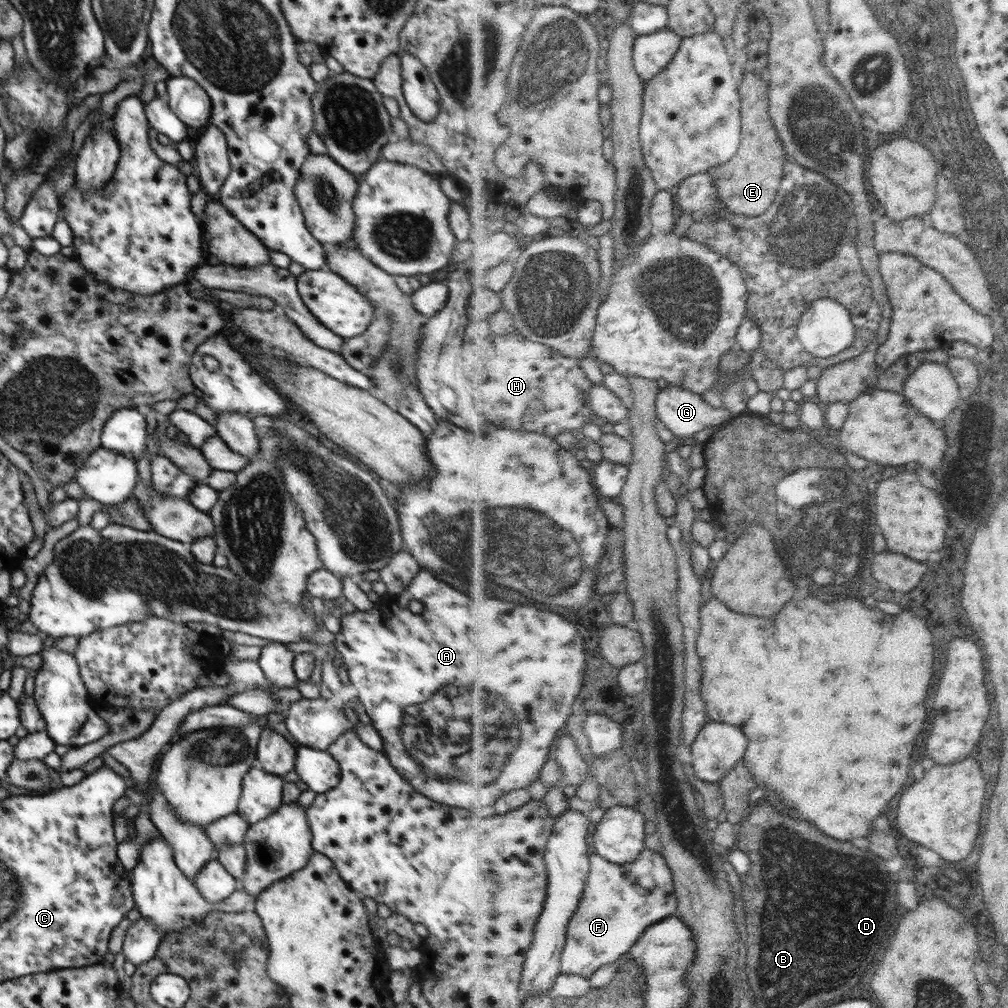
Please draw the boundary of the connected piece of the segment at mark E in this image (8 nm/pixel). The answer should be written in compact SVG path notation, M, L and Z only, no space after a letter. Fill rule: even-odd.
M746 74L739 86L744 104L744 144L732 164L712 168L710 173L720 189L721 201L736 214L760 216L774 204L784 180L788 152L770 116L770 86L760 75Z

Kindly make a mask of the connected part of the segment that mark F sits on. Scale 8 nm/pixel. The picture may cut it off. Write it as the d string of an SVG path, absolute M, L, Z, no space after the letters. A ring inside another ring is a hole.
M646 848L634 863L616 864L600 853L591 856L591 878L582 898L580 908L569 924L568 940L562 957L564 974L582 974L592 978L600 966L620 960L626 952L639 943L648 928L679 912L679 896L675 872L663 852Z

